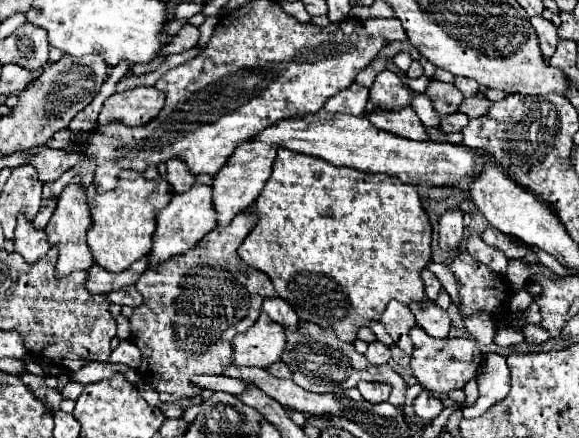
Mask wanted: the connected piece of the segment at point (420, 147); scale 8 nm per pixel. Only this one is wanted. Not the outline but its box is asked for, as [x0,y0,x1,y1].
[212,110,482,226]

